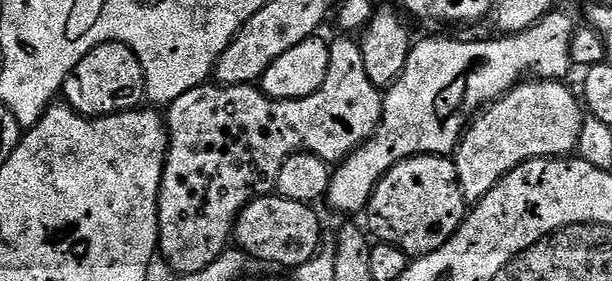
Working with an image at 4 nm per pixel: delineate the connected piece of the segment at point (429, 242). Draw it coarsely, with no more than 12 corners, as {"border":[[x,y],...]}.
{"border":[[449,156],[392,167],[368,206],[378,241],[417,259],[468,202]]}

